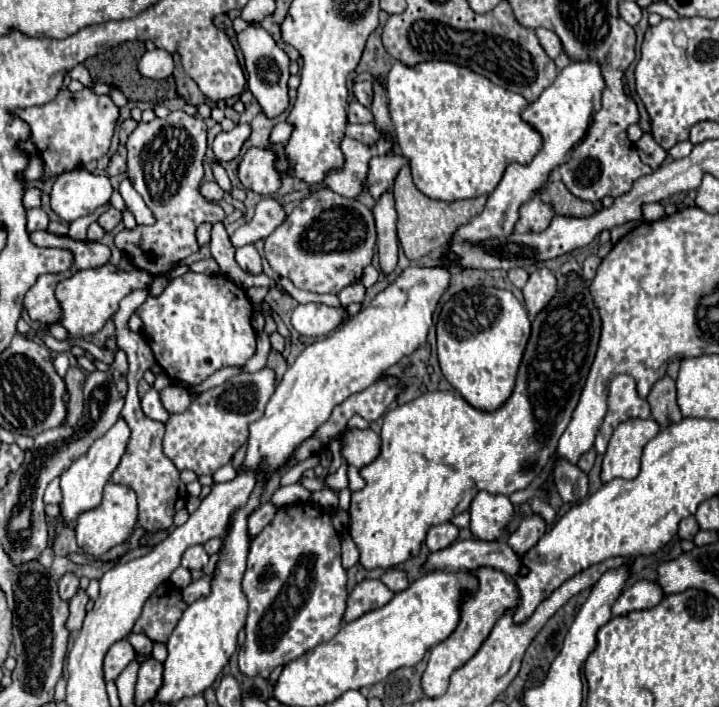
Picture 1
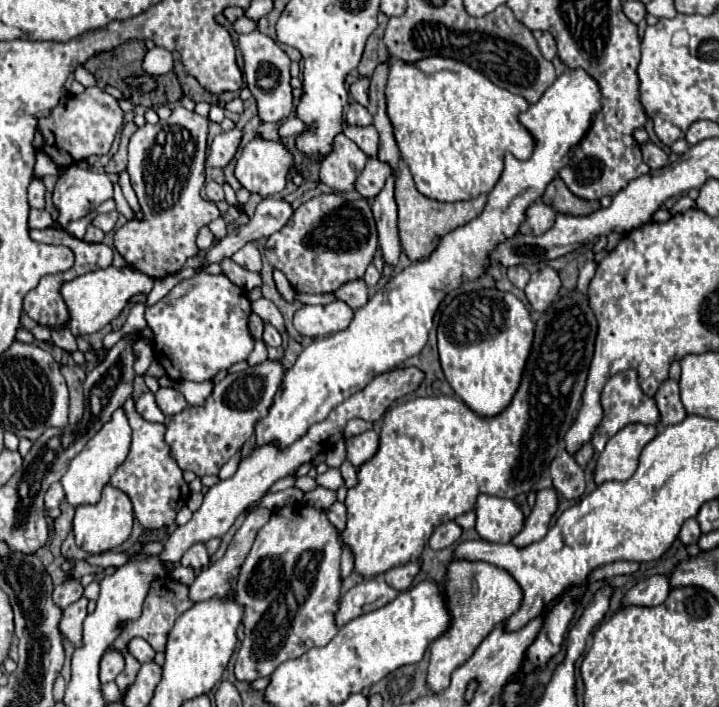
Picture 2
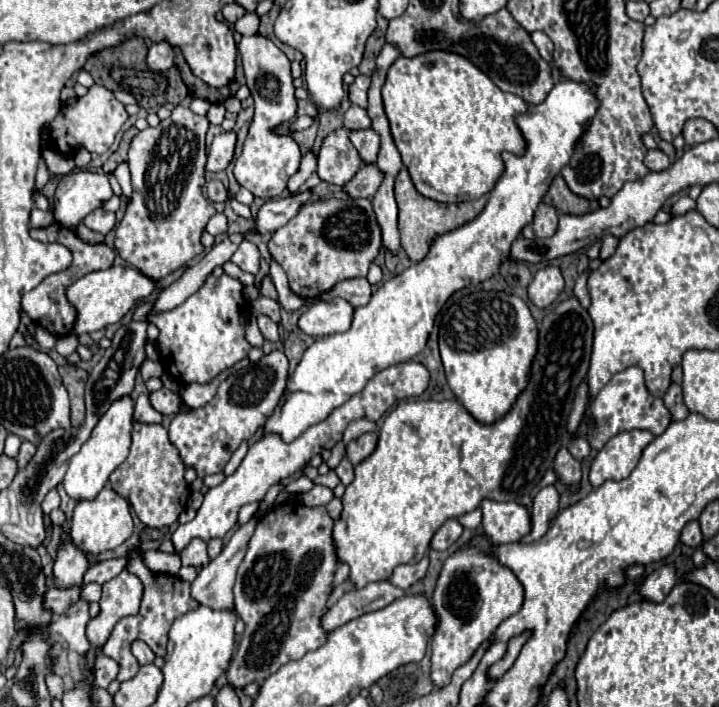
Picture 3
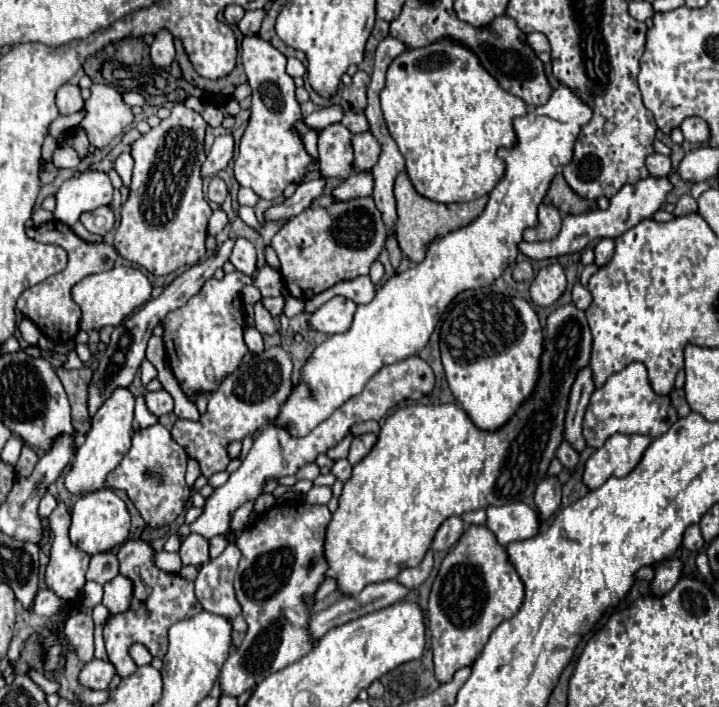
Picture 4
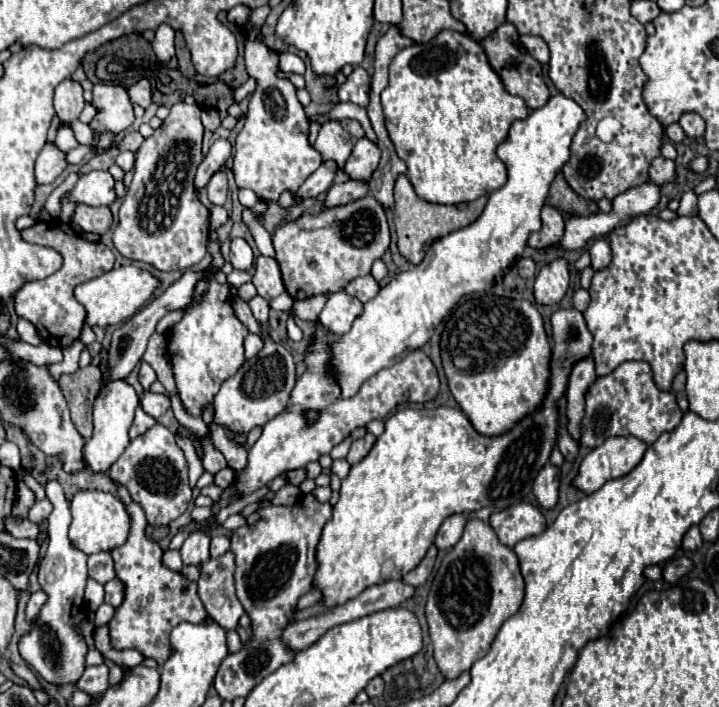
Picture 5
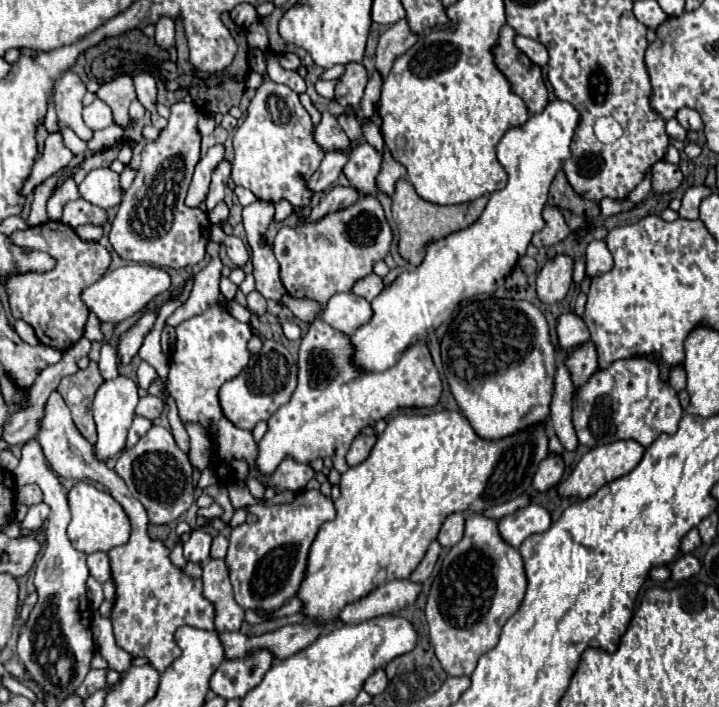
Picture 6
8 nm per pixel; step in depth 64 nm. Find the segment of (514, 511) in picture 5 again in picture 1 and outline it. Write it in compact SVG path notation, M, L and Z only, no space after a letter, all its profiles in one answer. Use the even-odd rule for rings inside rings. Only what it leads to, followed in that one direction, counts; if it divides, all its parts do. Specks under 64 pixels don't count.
M478 492L470 504L470 532L480 540L496 540L506 534L514 516L514 506L508 496Z

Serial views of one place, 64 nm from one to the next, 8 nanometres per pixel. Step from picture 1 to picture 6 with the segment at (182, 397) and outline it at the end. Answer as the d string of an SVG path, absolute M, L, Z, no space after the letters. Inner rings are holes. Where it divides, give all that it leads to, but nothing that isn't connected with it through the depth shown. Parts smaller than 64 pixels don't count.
M148 394L148 396L140 398L140 402L138 402L138 406L136 406L136 414L154 420L154 418L160 416L160 412L162 412L164 406L166 406L166 404L164 404L164 400L162 400L160 396L152 396L152 394Z

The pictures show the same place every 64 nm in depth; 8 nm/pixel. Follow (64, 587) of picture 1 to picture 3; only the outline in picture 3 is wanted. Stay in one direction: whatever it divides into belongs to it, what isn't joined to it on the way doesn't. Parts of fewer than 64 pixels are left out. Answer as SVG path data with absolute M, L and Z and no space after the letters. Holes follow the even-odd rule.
M70 586L70 588L50 588L46 592L46 602L44 606L52 610L54 614L66 612L74 602L78 602L82 588L80 586Z

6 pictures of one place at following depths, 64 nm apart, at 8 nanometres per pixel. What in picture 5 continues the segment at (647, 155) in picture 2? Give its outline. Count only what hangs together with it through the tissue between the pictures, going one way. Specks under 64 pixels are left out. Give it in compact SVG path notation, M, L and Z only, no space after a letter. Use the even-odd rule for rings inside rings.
M658 156L658 158L654 158L652 162L650 162L650 180L654 182L654 184L660 184L660 186L664 186L666 182L670 182L670 180L674 180L674 162L672 160L668 160L668 158L664 158L664 156Z

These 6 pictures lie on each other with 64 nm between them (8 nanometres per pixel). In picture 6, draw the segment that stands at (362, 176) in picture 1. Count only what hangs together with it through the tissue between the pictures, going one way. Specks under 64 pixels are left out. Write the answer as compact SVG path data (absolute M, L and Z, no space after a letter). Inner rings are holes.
M322 114L322 122L316 128L314 140L324 152L346 150L350 146L350 138L344 134L340 124L336 122L336 116L332 114Z

